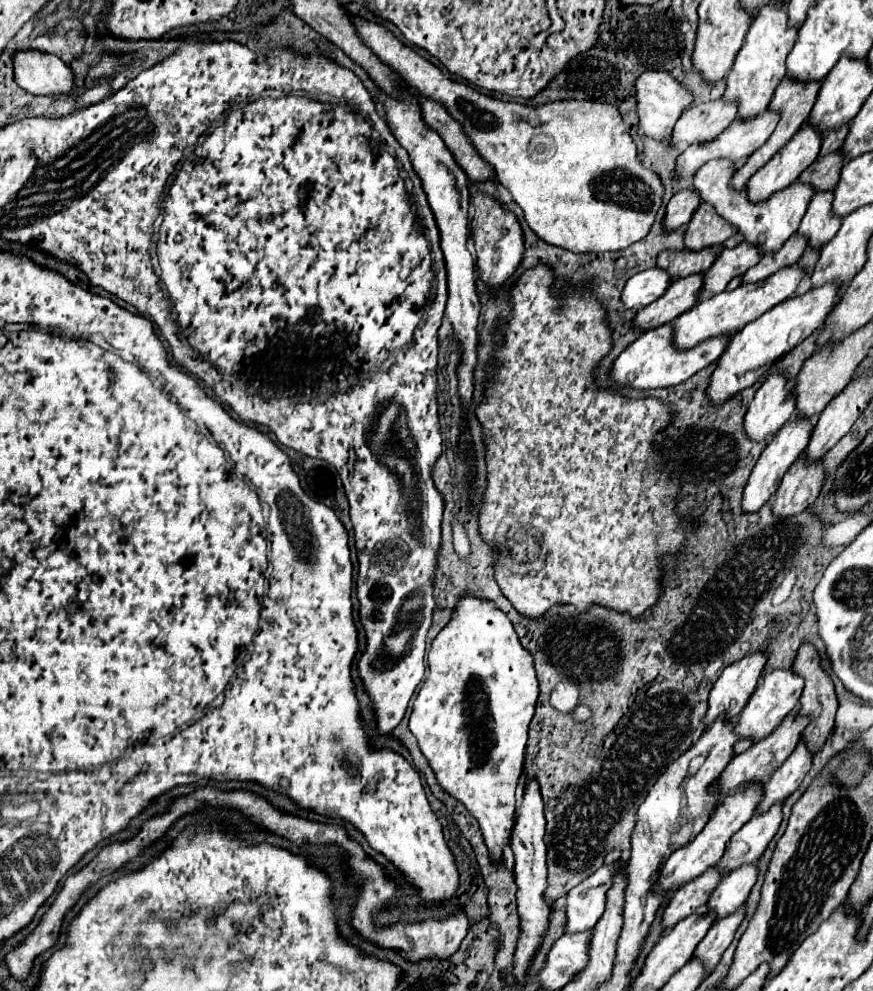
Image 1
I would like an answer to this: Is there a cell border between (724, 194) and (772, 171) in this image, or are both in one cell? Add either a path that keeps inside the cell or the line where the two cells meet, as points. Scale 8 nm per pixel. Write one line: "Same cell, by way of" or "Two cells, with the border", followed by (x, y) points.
Two cells, with the border (746, 187), (748, 197), (753, 202), (760, 202), (769, 199), (770, 195), (785, 189), (788, 185), (798, 180)

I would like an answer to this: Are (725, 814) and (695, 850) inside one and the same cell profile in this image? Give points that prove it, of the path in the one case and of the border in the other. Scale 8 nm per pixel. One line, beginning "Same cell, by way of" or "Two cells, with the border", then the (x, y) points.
Same cell, by way of (715, 832)

